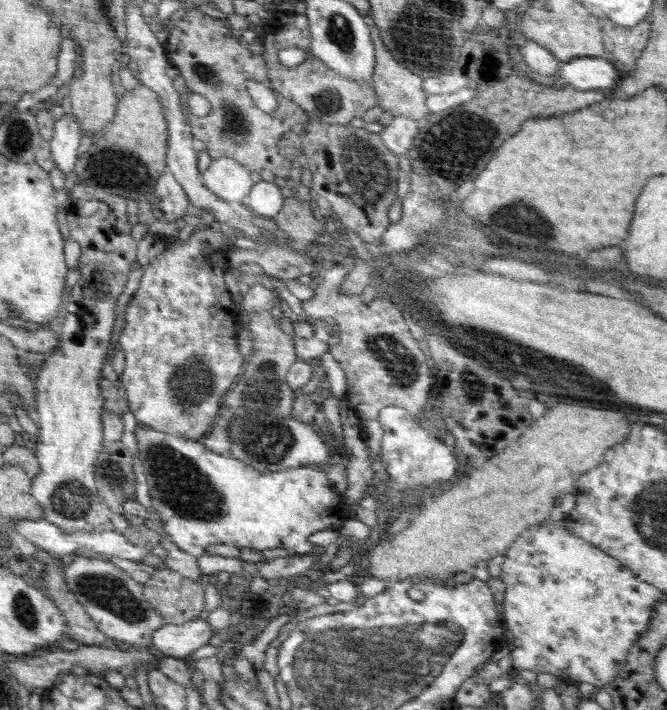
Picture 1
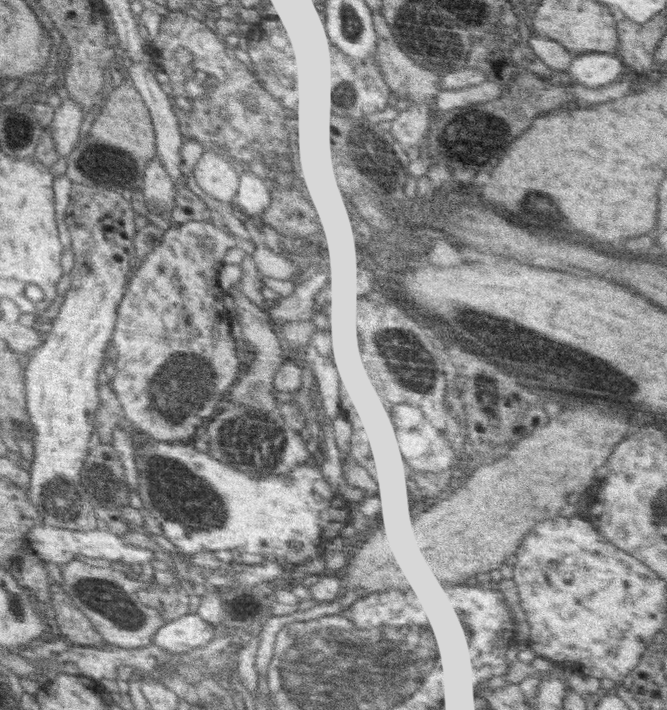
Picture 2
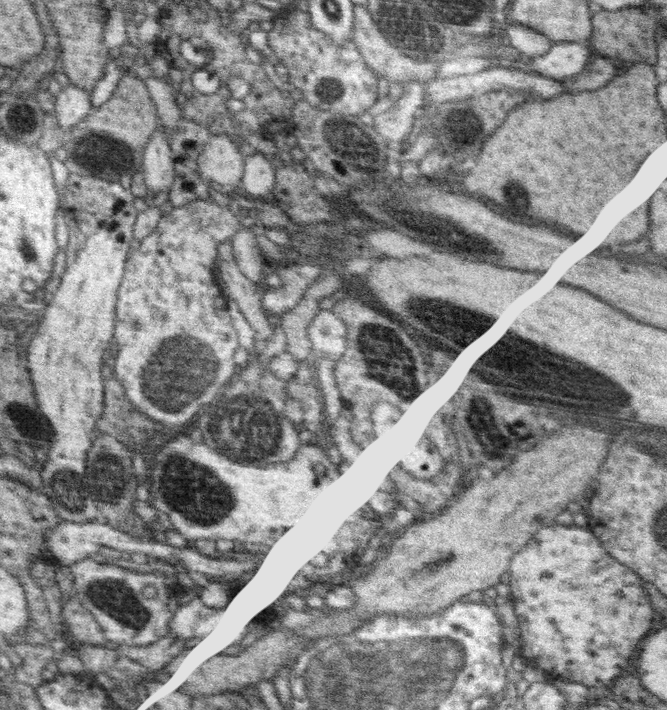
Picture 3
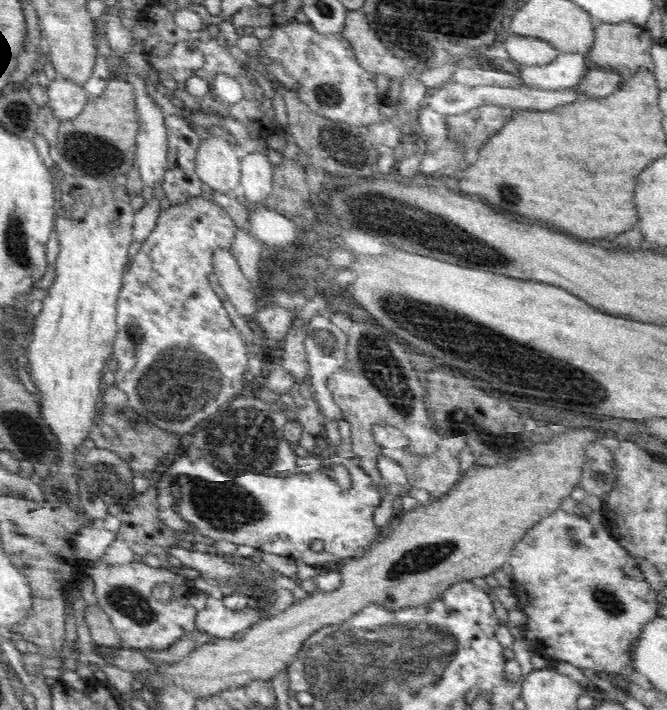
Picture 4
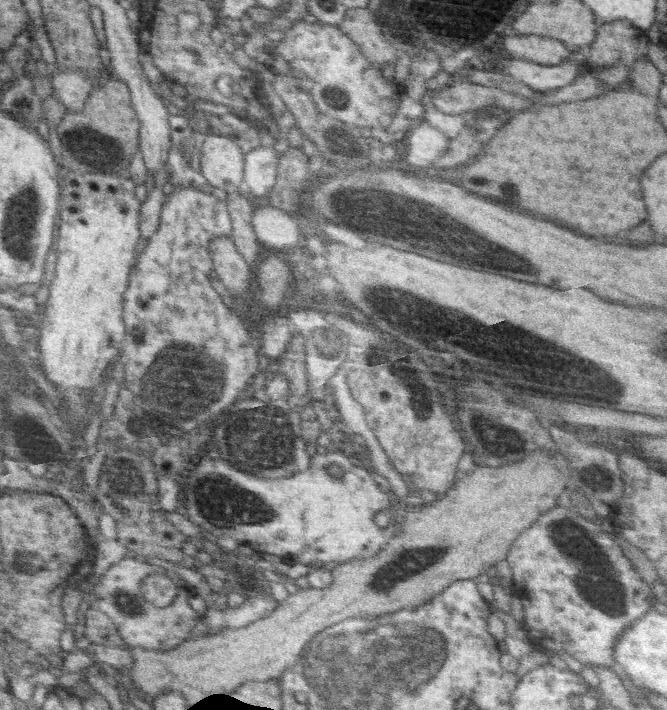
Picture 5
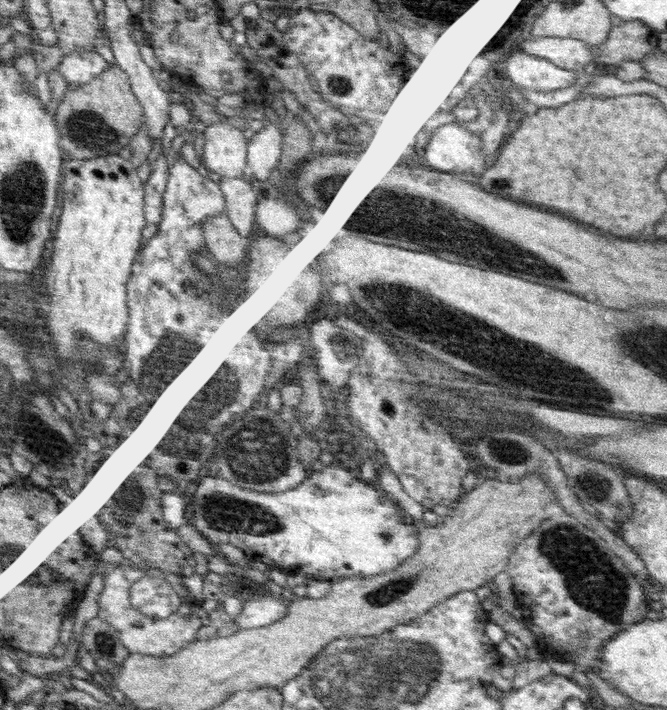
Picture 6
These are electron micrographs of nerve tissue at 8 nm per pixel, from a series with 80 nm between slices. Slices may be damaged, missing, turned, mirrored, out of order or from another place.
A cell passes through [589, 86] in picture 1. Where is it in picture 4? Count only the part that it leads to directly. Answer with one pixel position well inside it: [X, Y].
[569, 70]

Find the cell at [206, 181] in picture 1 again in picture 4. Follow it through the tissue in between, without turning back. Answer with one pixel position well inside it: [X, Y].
[219, 167]

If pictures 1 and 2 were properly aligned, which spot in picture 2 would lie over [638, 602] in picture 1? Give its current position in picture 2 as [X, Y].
[656, 598]

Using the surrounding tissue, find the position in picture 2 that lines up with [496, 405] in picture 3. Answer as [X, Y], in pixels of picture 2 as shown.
[503, 395]

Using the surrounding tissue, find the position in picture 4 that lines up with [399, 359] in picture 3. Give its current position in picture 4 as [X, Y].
[395, 368]

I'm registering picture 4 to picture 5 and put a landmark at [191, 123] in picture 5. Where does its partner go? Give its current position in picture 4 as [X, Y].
[189, 122]

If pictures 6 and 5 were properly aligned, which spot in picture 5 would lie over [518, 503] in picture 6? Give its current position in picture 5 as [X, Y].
[517, 492]

